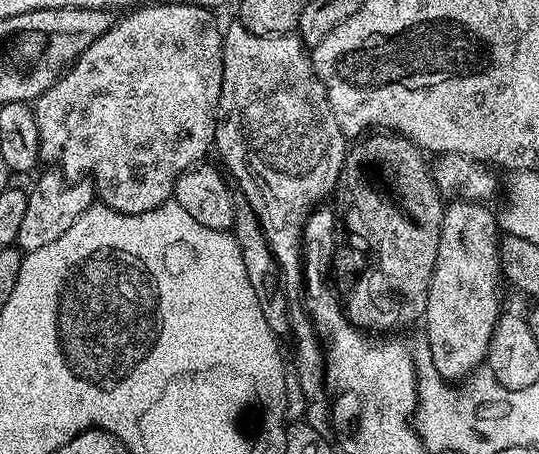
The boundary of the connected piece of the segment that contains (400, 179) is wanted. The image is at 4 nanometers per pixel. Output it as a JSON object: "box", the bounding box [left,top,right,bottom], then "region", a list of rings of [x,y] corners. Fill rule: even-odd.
{"box":[333,132,445,245],"region":[[[375,132],[368,135],[365,142],[348,149],[341,172],[338,174],[337,187],[333,198],[342,204],[354,203],[360,196],[365,180],[365,164],[377,164],[383,166],[390,174],[394,188],[399,194],[398,205],[415,222],[416,228],[420,228],[425,236],[429,236],[435,245],[441,241],[441,226],[445,213],[445,198],[438,190],[433,177],[432,167],[424,149],[418,147],[408,136],[390,134],[387,132]]]}

